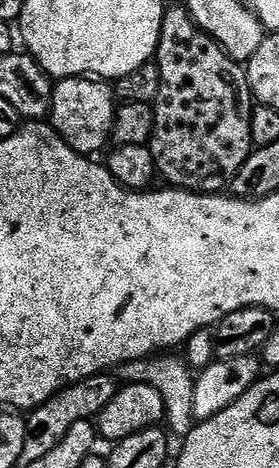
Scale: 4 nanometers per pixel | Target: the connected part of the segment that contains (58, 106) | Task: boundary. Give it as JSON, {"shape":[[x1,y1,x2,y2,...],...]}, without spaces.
{"shape":[[97,77,60,79,54,85,48,122,67,145,76,149,76,153,94,157,106,142,111,142,118,109,114,88,109,82]]}

